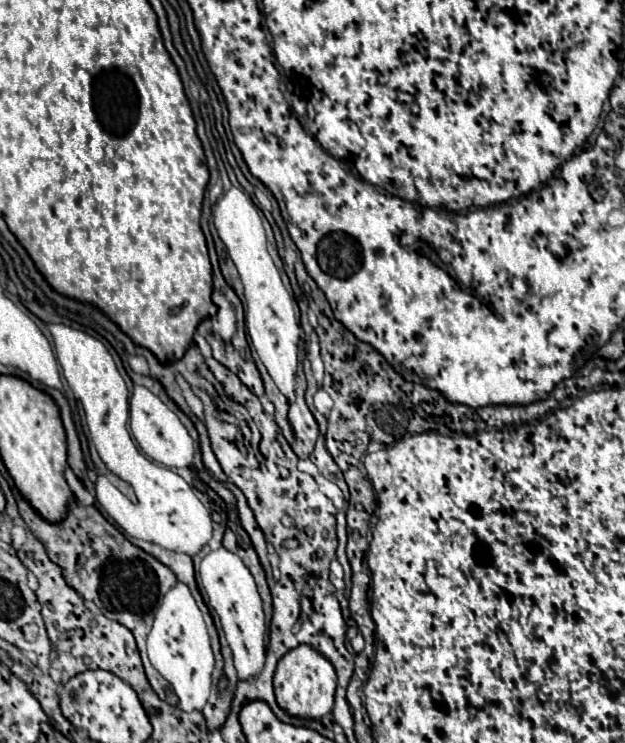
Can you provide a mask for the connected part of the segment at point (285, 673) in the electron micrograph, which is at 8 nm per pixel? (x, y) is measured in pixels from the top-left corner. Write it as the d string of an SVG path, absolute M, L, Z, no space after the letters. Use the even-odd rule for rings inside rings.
M301 644L301 646L289 650L277 662L273 684L277 688L275 696L277 696L279 706L293 716L319 720L333 710L333 696L335 696L335 688L337 688L335 668L331 666L331 662L327 662L327 658L323 658L323 654L319 654L315 648L311 648L307 644Z

